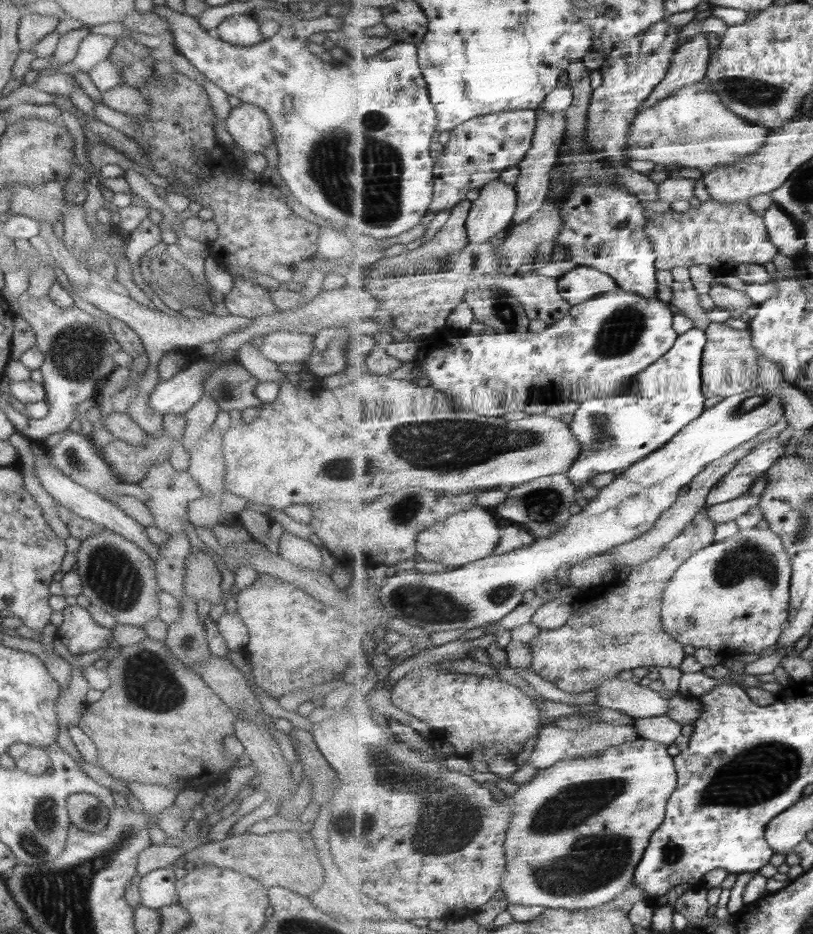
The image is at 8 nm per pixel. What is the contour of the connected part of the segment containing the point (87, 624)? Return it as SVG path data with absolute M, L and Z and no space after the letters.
M73 604L62 612L62 623L56 628L55 637L61 640L71 654L80 655L95 651L110 643L110 629L99 626L86 608Z

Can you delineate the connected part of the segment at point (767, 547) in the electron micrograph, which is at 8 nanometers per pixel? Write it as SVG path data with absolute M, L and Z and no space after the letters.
M755 527L748 529L740 529L736 534L727 537L722 541L715 541L711 546L705 547L693 553L693 556L685 561L683 565L677 569L677 572L672 576L672 580L665 589L662 620L665 630L684 645L689 644L695 649L697 648L710 648L711 650L719 651L725 656L737 656L737 654L759 654L765 648L775 645L775 642L780 639L783 634L783 629L789 627L789 611L791 611L790 603L792 602L791 586L792 586L792 562L783 541L779 534L774 533L773 530L765 529L758 530Z

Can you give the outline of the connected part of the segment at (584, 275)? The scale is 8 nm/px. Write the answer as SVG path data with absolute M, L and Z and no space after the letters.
M587 266L575 267L560 277L559 286L561 296L572 306L583 304L599 294L613 292L613 290L620 288L612 276Z

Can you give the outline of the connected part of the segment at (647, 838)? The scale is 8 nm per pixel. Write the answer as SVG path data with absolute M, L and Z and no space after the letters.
M639 738L636 742L622 746L610 747L606 752L598 753L590 758L562 761L538 772L525 786L521 786L513 798L515 800L514 820L507 831L505 852L507 854L507 870L502 881L505 898L511 904L525 904L525 906L543 906L548 909L565 909L568 911L585 911L607 905L625 892L635 879L635 870L644 857L645 851L651 844L651 837L666 820L666 806L673 792L678 787L676 771L676 757L669 754L667 744Z

